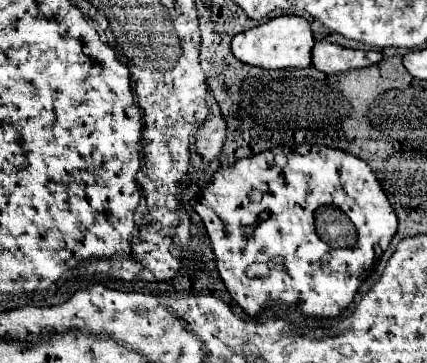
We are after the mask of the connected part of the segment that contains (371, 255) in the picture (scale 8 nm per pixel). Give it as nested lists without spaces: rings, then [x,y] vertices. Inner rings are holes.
[[[302,145],[294,149],[278,147],[274,151],[264,151],[262,155],[240,159],[232,167],[216,171],[192,207],[206,225],[216,255],[216,267],[228,293],[250,317],[260,315],[268,303],[286,303],[296,307],[304,317],[338,317],[352,303],[362,283],[362,273],[366,273],[378,259],[376,249],[380,247],[380,251],[386,251],[398,229],[396,213],[372,169],[350,153],[318,145]],[[324,205],[344,209],[350,215],[350,221],[358,227],[358,239],[362,239],[362,243],[358,243],[354,251],[334,251],[334,247],[318,239],[314,231],[314,213]],[[254,263],[266,263],[270,275],[248,277],[246,269]]]

